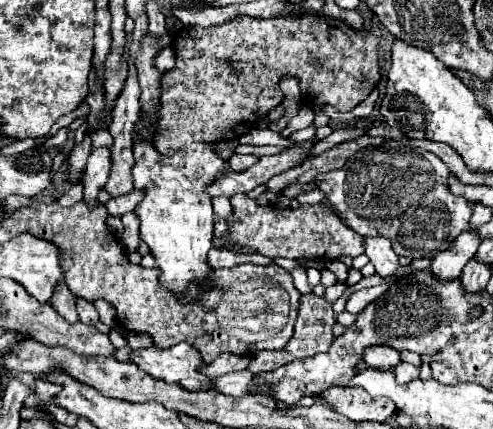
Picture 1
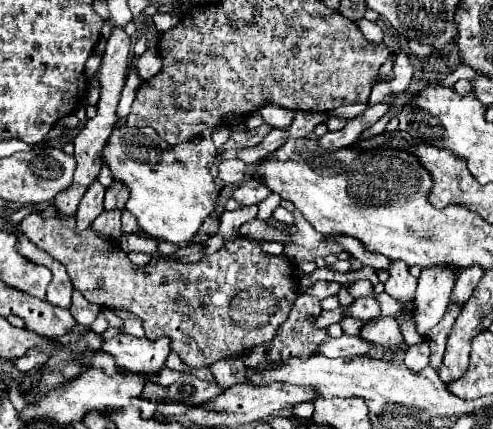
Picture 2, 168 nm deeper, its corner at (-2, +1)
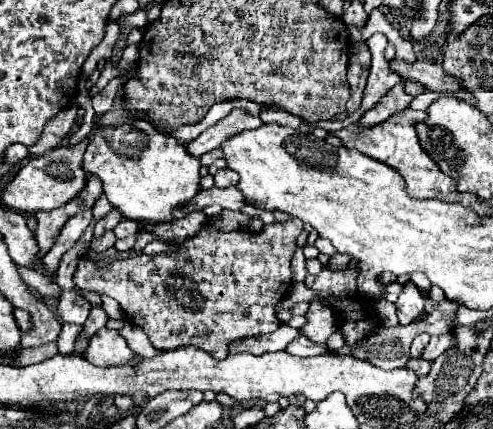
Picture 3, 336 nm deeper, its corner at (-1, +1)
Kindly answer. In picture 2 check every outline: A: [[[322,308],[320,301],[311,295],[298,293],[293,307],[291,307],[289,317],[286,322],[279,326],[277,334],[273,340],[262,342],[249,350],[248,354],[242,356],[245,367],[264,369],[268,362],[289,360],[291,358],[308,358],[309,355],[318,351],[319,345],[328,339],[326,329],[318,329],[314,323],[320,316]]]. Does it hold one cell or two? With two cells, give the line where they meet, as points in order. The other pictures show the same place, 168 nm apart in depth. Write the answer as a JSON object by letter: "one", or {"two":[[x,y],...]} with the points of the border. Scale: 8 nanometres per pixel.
{"A":"one"}

